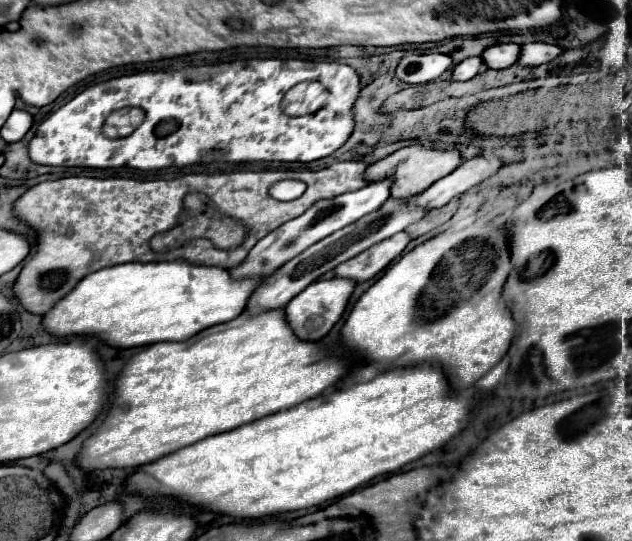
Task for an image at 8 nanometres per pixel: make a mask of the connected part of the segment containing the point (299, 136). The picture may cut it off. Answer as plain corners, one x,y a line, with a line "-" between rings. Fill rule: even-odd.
252,58
252,60
234,60
230,64
184,68
176,72
138,72
138,74
120,76
102,84
88,86
74,100
58,108
58,112
50,114
38,126
34,138
30,140
28,156
34,164
46,164
46,166
80,166
80,168
128,166
136,170
162,170
172,166
184,168
192,164
206,164
220,162
220,160
234,164
312,162
330,156
352,134
354,120
350,110
358,98
358,92
360,92
360,80
356,76
356,70
336,62
-
302,80
320,80
330,92
326,106
318,110
318,118
290,118
280,110
282,96

